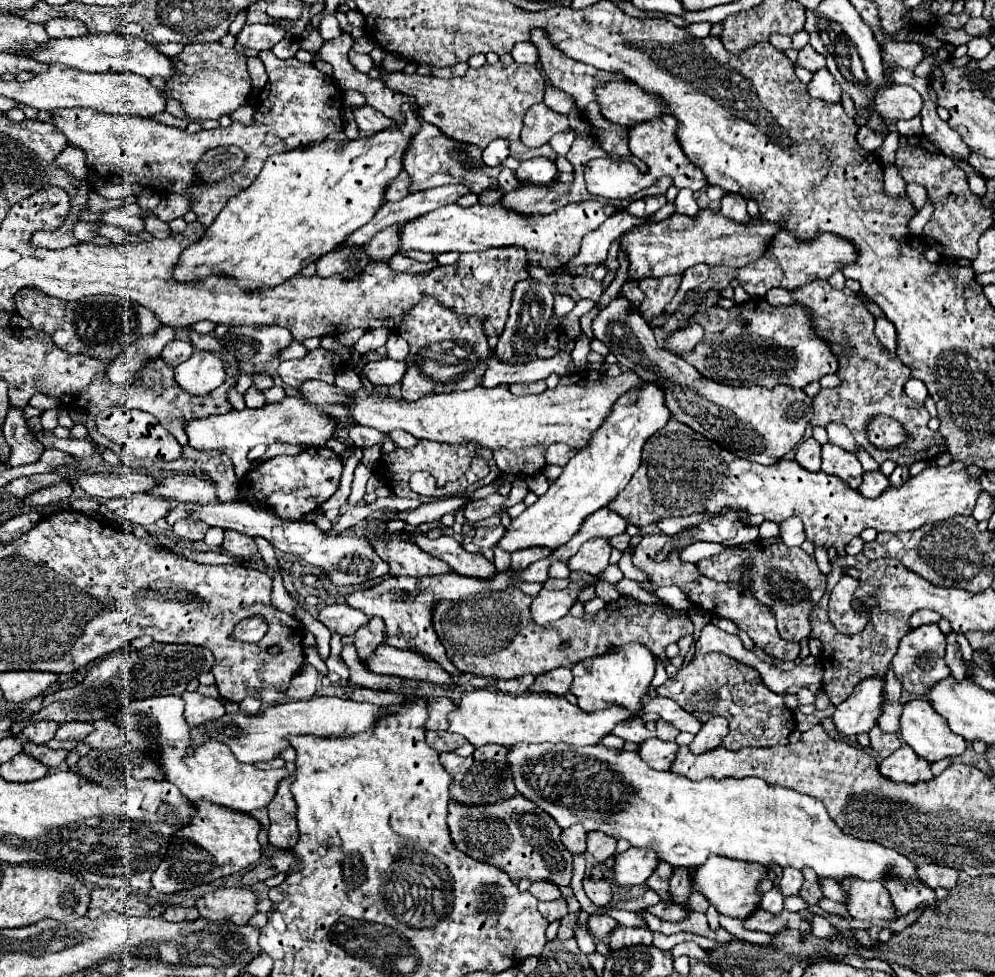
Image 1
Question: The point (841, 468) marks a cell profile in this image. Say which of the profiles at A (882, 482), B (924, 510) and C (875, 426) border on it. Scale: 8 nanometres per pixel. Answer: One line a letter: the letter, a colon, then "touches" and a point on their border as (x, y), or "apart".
A: touches (861, 480)
B: touches (840, 478)
C: apart

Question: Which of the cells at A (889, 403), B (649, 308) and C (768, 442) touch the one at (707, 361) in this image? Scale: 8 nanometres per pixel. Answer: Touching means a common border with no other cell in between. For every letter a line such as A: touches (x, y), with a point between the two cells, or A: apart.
A: touches (811, 325)
B: apart
C: touches (732, 385)

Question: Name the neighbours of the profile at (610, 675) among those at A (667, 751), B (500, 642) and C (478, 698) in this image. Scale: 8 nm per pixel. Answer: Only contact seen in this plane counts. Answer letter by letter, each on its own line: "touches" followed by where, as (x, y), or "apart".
A: apart
B: touches (619, 648)
C: touches (605, 707)

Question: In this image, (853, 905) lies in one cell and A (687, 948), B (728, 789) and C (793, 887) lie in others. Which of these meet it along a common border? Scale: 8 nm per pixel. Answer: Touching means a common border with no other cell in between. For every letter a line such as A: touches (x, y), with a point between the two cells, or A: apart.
A: apart
B: touches (860, 878)
C: apart

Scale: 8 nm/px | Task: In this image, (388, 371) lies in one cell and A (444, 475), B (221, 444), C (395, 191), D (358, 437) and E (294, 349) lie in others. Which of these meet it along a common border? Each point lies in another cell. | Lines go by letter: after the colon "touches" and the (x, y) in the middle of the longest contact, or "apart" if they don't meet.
A: apart
B: apart
C: apart
D: apart
E: apart

